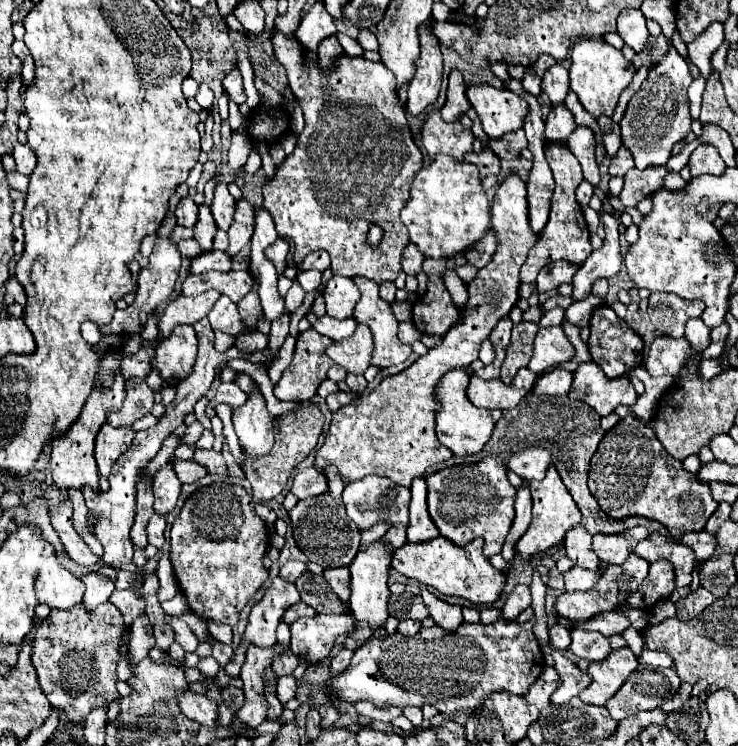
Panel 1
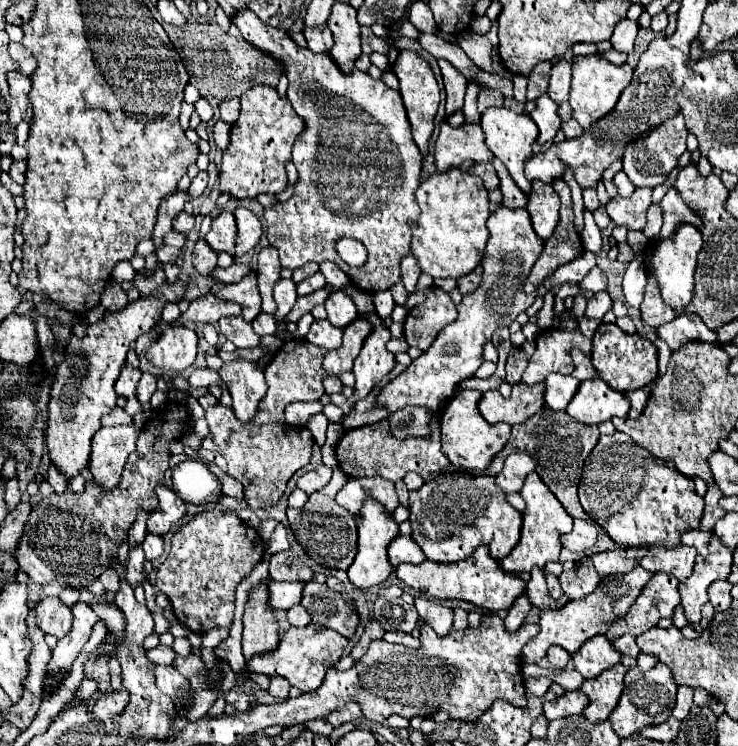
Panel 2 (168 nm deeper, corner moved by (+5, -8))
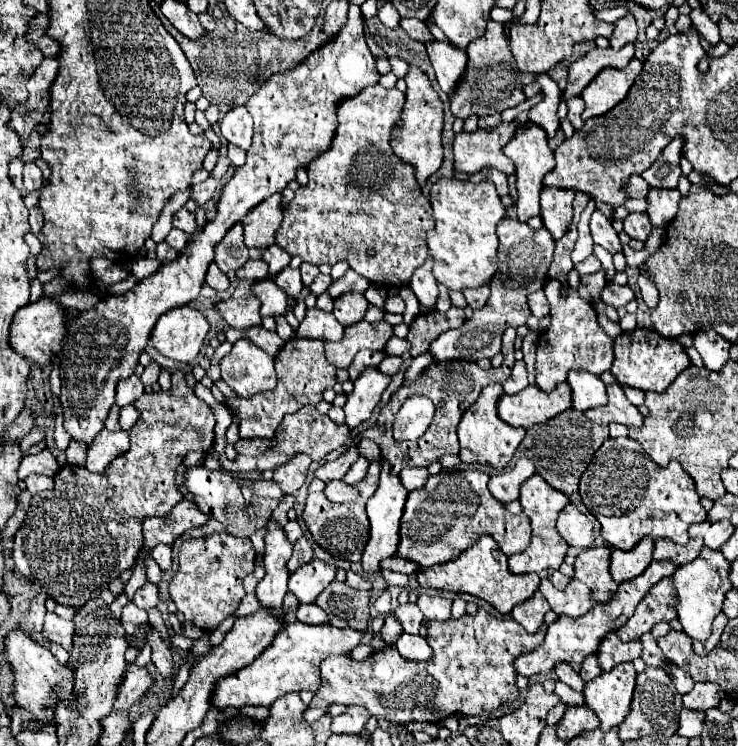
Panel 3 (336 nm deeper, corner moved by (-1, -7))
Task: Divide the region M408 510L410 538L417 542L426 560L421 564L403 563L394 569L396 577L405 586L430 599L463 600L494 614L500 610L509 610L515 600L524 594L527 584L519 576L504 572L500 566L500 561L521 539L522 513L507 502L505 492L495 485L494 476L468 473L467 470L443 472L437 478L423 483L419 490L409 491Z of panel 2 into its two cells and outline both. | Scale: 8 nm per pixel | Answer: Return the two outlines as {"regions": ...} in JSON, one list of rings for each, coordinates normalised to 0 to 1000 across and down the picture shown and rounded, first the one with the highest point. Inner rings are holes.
{"regions":[[[[633,630],[600,633],[573,647],[564,658],[554,658],[556,721],[565,727],[576,749],[592,755],[615,755],[638,745],[646,733],[660,731],[668,749],[680,752],[706,723],[707,688],[687,673],[684,660],[671,650],[667,637],[634,634]]],[[[660,731],[646,733],[638,745],[625,752],[592,755],[577,749],[570,756],[546,755],[534,767],[549,786],[570,794],[575,800],[596,806],[604,802],[627,804],[669,823],[678,818],[690,818],[714,790],[714,783],[703,772],[680,764],[678,752],[668,749]]]]}

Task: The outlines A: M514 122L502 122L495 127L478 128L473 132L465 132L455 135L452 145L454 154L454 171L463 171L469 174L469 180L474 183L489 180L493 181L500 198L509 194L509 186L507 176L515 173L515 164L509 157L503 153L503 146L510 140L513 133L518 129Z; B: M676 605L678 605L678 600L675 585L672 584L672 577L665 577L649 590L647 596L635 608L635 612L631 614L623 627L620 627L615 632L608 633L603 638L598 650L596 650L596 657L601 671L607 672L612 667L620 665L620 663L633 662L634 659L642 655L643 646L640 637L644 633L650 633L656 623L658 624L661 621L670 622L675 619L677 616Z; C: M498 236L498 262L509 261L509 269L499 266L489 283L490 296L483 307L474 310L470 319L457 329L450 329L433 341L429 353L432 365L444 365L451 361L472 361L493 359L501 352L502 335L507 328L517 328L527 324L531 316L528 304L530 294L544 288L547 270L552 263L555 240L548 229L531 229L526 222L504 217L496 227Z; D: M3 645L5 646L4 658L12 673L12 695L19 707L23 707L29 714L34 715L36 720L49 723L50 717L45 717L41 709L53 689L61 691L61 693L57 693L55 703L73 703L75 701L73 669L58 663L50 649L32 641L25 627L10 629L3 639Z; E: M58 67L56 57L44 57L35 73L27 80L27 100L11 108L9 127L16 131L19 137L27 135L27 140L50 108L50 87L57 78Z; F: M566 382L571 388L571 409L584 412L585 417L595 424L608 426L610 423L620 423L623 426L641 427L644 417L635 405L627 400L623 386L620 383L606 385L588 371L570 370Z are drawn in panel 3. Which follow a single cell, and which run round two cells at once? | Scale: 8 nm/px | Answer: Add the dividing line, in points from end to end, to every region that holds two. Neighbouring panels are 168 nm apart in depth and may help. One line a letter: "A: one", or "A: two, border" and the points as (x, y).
A: two, border (507, 175), (502, 170), (483, 167), (470, 176)
B: two, border (615, 632), (623, 641), (639, 638)
C: one
D: one
E: one
F: two, border (606, 386), (607, 401), (602, 405), (588, 408), (584, 412)

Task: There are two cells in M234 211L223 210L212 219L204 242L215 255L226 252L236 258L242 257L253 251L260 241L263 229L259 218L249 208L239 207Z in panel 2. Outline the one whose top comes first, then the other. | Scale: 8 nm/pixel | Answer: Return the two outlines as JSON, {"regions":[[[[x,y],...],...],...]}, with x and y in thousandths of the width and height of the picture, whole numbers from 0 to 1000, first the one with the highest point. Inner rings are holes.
{"regions":[[[[324,277],[317,283],[322,307],[317,343],[321,346],[343,336],[352,323],[356,307],[351,292],[337,279]]],[[[302,282],[294,292],[287,294],[286,307],[276,324],[283,328],[291,342],[306,338],[317,343],[321,318],[321,302],[317,286]]]]}

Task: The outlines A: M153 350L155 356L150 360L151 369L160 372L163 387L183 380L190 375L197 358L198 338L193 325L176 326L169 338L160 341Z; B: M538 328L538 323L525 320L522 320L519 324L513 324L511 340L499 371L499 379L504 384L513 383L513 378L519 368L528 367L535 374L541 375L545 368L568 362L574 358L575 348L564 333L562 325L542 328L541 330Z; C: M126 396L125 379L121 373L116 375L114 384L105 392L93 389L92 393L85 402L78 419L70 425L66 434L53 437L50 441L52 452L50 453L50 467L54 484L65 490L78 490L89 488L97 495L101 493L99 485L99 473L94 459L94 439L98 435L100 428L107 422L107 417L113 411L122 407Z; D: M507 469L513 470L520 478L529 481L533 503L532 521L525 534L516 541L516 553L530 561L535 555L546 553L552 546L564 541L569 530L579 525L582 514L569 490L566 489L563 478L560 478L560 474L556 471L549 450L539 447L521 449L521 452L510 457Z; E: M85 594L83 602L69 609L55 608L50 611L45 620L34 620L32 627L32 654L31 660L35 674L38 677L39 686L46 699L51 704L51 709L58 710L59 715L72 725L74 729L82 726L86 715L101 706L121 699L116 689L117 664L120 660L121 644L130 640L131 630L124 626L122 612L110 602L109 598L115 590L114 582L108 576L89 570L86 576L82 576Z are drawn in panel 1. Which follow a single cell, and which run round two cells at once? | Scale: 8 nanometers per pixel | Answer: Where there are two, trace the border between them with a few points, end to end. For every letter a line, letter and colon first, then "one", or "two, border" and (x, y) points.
A: one
B: two, border (539, 330), (533, 338), (532, 352), (527, 366)
C: one
D: two, border (553, 462), (548, 466), (543, 478), (529, 481)
E: two, border (108, 598), (91, 610), (83, 602)

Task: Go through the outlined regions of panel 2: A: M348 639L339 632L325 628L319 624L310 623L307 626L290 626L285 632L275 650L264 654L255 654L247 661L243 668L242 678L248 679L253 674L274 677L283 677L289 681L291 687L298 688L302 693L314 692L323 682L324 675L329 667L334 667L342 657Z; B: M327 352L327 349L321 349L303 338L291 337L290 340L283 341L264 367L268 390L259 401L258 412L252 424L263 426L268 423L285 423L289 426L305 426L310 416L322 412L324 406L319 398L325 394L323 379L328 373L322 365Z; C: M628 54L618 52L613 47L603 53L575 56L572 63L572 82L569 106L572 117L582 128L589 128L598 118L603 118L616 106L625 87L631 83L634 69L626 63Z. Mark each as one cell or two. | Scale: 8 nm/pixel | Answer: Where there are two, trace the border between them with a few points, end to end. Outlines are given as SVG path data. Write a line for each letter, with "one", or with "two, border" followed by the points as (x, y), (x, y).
A: one
B: two, border (318, 401), (314, 399), (310, 401), (292, 401), (282, 414), (285, 422)
C: two, border (598, 54), (616, 65), (625, 63)

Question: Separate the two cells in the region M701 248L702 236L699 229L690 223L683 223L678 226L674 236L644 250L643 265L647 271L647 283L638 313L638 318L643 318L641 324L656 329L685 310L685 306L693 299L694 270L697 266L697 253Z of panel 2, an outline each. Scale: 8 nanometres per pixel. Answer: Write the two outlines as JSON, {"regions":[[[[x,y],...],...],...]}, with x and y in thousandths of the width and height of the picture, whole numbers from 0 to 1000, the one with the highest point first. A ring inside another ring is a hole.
{"regions":[[[[935,299],[919,303],[913,316],[890,324],[888,330],[873,335],[873,358],[885,367],[893,382],[894,394],[917,422],[928,416],[928,410],[939,401],[940,362],[944,357],[944,339],[951,332],[951,316],[947,307]]],[[[875,366],[877,379],[873,386],[873,399],[869,405],[864,426],[871,426],[869,434],[882,440],[893,440],[902,432],[908,432],[917,425],[907,408],[901,406],[896,394],[890,375],[885,367]]]]}

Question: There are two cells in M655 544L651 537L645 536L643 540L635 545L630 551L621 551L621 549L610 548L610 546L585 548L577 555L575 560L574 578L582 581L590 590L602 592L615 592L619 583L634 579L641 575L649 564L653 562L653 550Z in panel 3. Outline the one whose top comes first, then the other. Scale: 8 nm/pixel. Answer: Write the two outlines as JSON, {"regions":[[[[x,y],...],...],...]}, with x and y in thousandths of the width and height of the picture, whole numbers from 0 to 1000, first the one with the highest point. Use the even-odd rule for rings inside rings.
{"regions":[[[[874,718],[854,739],[829,735],[827,741],[827,768],[831,776],[836,782],[841,782],[869,771],[885,753],[886,733],[886,724]]],[[[827,732],[793,735],[779,751],[778,775],[789,779],[799,791],[833,794],[839,782],[827,768]]]]}

